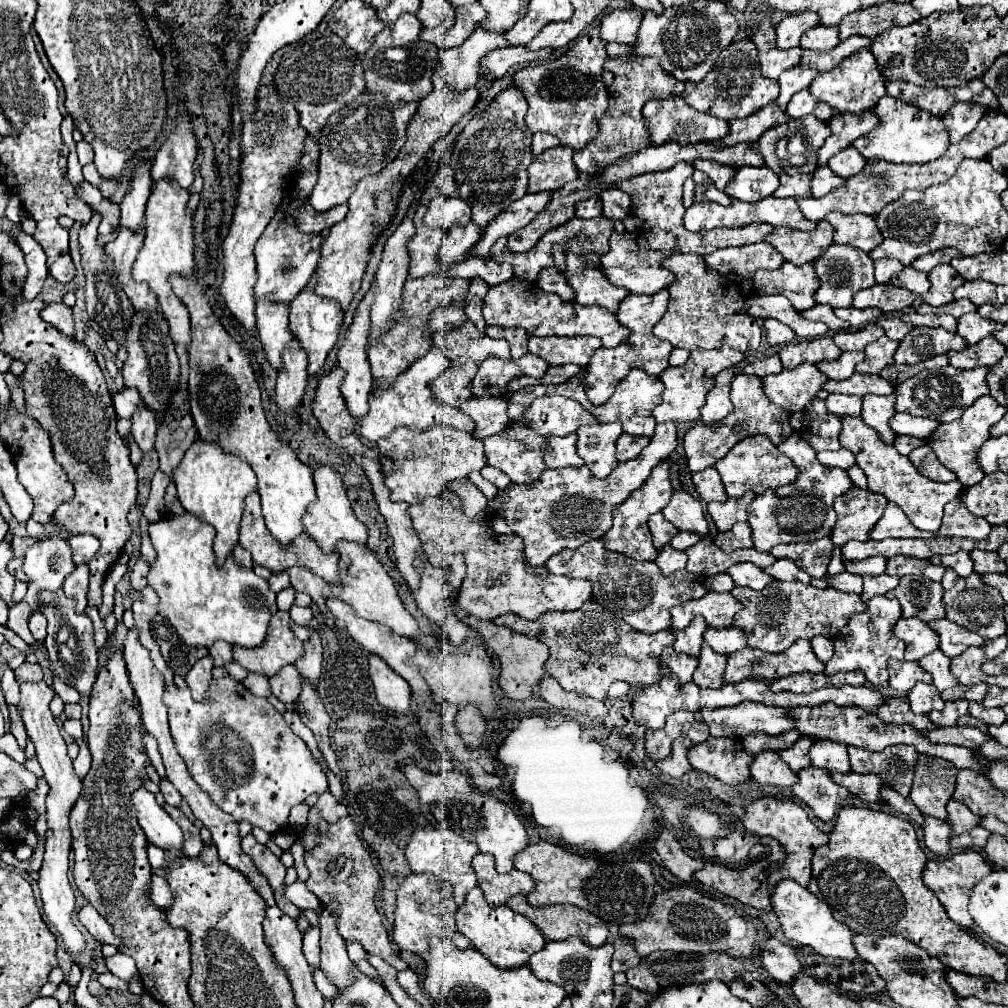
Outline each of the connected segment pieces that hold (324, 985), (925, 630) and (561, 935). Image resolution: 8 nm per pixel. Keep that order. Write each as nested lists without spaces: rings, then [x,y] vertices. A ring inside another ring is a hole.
[[[322,969],[314,971],[314,981],[316,981],[316,987],[322,991],[322,995],[326,999],[334,999],[334,995],[338,995],[338,989],[326,979],[326,975],[322,973]]]
[[[900,619],[892,627],[892,635],[906,643],[906,661],[918,661],[938,649],[938,635],[922,619]]]
[[[512,897],[508,907],[514,913],[528,917],[548,941],[564,941],[568,937],[580,937],[578,923],[596,923],[596,917],[584,909],[572,905],[552,905],[552,907],[532,907],[526,897]]]

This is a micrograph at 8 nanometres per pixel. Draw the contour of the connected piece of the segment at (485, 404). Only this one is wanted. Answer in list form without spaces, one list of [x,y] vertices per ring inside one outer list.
[[[476,397],[468,403],[462,403],[460,409],[476,421],[476,436],[481,440],[504,431],[510,425],[506,397]]]

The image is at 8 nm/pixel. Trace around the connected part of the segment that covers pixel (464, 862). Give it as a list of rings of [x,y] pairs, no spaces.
[[[430,827],[430,829],[414,831],[414,835],[408,843],[408,849],[406,849],[406,859],[414,873],[432,873],[440,881],[450,883],[454,889],[454,901],[458,907],[462,907],[466,903],[468,891],[472,887],[478,887],[478,877],[476,877],[476,871],[472,869],[472,859],[478,853],[480,853],[480,849],[476,847],[476,843],[466,841],[464,837],[456,835],[454,831]]]

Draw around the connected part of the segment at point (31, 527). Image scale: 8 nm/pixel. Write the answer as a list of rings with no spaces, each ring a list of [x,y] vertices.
[[[32,519],[26,523],[26,527],[28,527],[28,535],[30,535],[32,539],[36,539],[36,541],[40,541],[40,539],[44,539],[44,537],[48,535],[46,525],[40,525],[40,523],[32,521]]]

